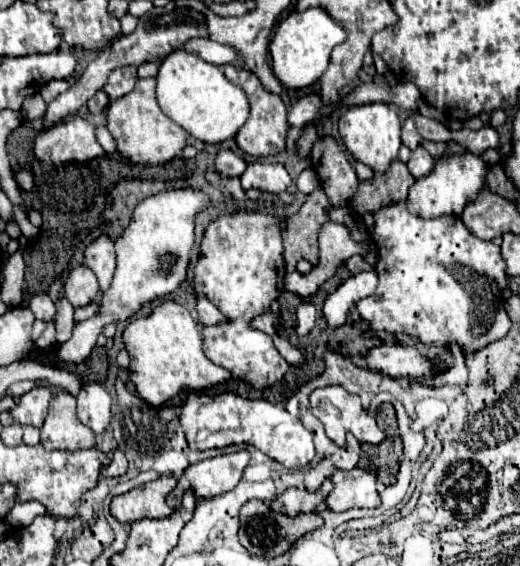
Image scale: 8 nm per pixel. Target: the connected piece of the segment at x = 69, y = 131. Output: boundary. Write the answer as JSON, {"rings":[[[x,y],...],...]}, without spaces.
{"rings":[[[75,116],[69,122],[61,122],[55,128],[41,132],[35,138],[33,154],[45,164],[87,162],[103,156],[103,148],[95,140],[95,126]]]}

